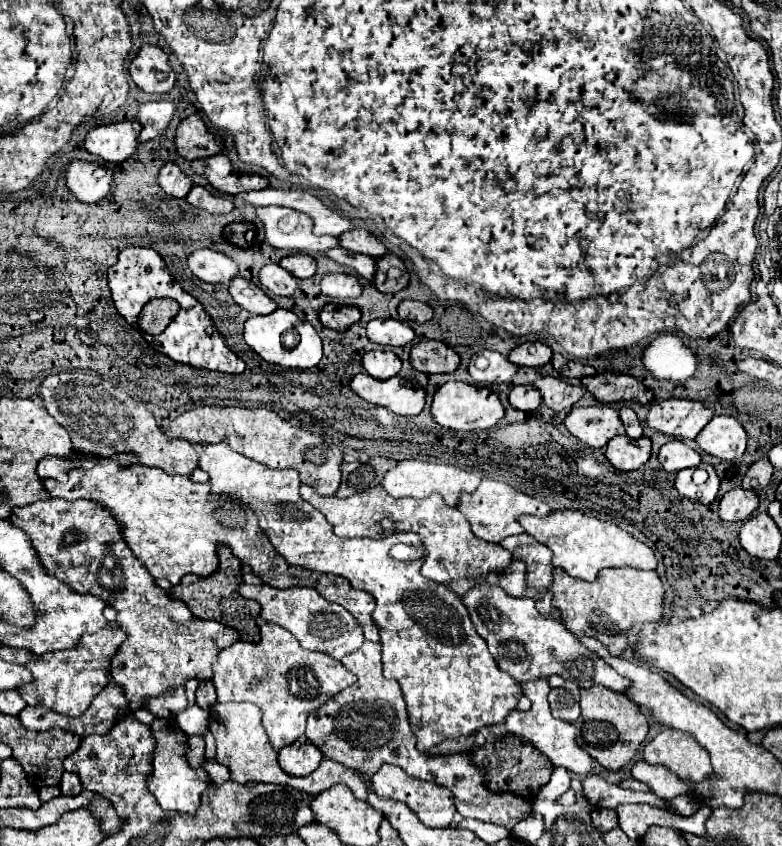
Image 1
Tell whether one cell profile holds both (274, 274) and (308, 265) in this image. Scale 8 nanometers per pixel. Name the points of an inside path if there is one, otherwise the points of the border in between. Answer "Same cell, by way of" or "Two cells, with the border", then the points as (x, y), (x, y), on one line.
Two cells, with the border (279, 262), (279, 264), (284, 269), (287, 269), (290, 273), (293, 273), (296, 277), (298, 277), (299, 280)

